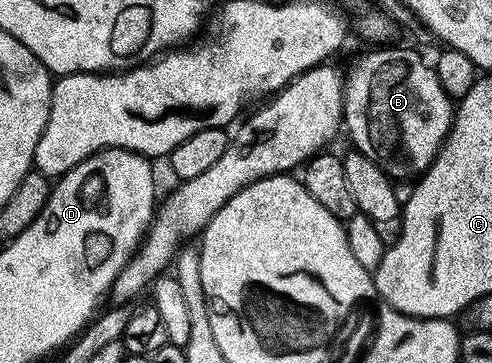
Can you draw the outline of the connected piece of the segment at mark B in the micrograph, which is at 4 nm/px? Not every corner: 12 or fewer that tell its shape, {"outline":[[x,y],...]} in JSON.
{"outline":[[411,48],[346,69],[354,151],[418,178],[451,132],[453,100]]}

